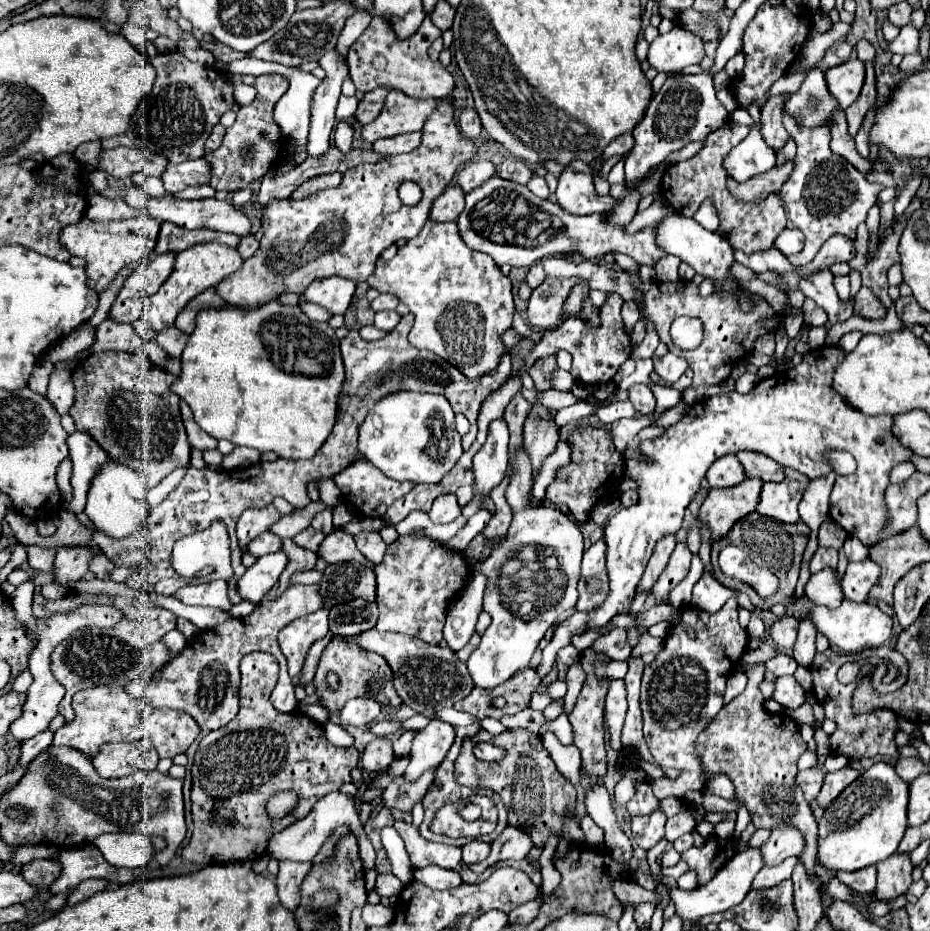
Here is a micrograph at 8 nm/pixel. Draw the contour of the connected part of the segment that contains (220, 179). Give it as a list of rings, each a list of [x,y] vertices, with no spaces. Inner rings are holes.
[[[260,75],[260,77],[256,77],[254,87],[258,91],[256,99],[250,105],[240,107],[238,119],[232,127],[226,129],[226,135],[224,135],[224,141],[222,141],[220,149],[216,149],[214,153],[204,155],[214,169],[214,177],[212,177],[210,185],[216,191],[242,189],[248,183],[264,177],[266,171],[280,161],[278,145],[282,143],[282,135],[280,135],[280,129],[274,127],[272,109],[274,109],[276,101],[286,93],[288,81],[282,75]]]

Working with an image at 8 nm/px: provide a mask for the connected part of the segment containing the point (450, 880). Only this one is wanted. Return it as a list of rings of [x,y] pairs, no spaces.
[[[429,865],[423,869],[415,870],[414,879],[431,889],[440,891],[454,889],[454,887],[462,885],[458,871],[448,871],[448,869],[438,867],[438,865]]]

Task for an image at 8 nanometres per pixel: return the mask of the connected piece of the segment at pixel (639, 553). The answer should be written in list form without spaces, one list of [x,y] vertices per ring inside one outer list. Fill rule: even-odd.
[[[824,345],[820,349],[812,349],[804,355],[804,359],[798,367],[792,367],[792,369],[786,369],[786,373],[774,373],[772,377],[762,379],[748,395],[740,395],[740,393],[732,391],[728,395],[702,399],[702,401],[694,403],[690,407],[690,411],[676,425],[670,425],[668,429],[664,429],[662,435],[640,443],[642,453],[652,461],[626,459],[626,473],[624,473],[628,479],[638,483],[640,499],[636,505],[620,509],[614,517],[608,519],[608,523],[604,527],[604,541],[608,545],[606,561],[608,561],[608,577],[610,577],[610,597],[606,599],[606,605],[602,605],[602,609],[596,609],[594,613],[588,613],[586,617],[578,617],[578,613],[574,613],[570,619],[566,619],[554,631],[554,637],[542,651],[542,661],[536,669],[540,679],[544,679],[552,671],[552,663],[556,661],[558,651],[570,643],[570,637],[574,633],[582,633],[582,629],[586,629],[586,625],[606,625],[614,615],[626,613],[630,609],[630,599],[634,595],[638,581],[642,579],[642,573],[648,565],[648,559],[650,559],[656,543],[666,535],[674,535],[682,527],[684,511],[690,505],[690,501],[694,499],[694,495],[698,493],[700,483],[706,479],[706,471],[718,457],[722,457],[726,453],[738,453],[738,451],[764,453],[764,455],[772,457],[774,461],[778,461],[780,465],[792,467],[792,469],[808,475],[810,479],[814,479],[814,477],[824,477],[832,471],[832,467],[826,459],[826,453],[834,447],[840,447],[842,451],[850,453],[856,459],[858,469],[854,471],[854,475],[844,475],[844,477],[836,479],[832,497],[830,497],[830,517],[842,529],[846,529],[850,535],[858,537],[866,547],[870,547],[872,543],[878,541],[878,537],[888,527],[888,507],[884,501],[884,491],[890,485],[890,471],[898,463],[910,459],[912,451],[906,449],[894,437],[894,433],[892,433],[894,417],[892,415],[874,415],[874,417],[864,415],[862,411],[854,409],[840,393],[836,393],[836,389],[832,387],[832,379],[834,379],[834,371],[836,371],[838,363],[844,359],[844,355],[846,353],[840,347]]]

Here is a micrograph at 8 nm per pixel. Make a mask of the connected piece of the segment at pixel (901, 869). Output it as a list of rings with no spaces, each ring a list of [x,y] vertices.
[[[894,853],[886,861],[880,861],[876,869],[878,869],[878,885],[874,893],[880,901],[904,895],[912,883],[910,875],[914,867],[910,863],[910,853]]]

